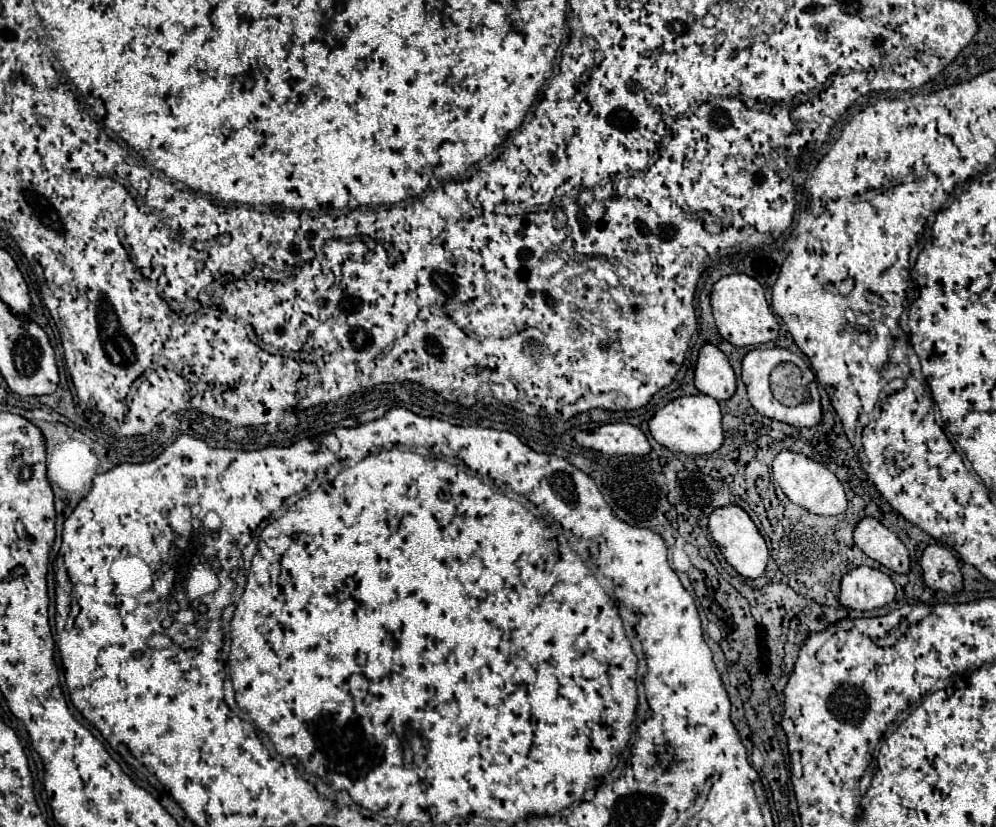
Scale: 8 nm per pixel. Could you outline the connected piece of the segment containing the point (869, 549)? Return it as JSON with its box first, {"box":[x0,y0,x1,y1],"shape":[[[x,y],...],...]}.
{"box":[854,517,910,573],"shape":[[[864,517],[854,527],[854,543],[874,561],[882,563],[890,571],[908,573],[910,559],[902,541],[874,517]]]}

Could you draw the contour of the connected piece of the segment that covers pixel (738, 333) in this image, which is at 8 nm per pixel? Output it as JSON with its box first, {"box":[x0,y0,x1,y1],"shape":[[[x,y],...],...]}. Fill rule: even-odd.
{"box":[710,273,778,347],"shape":[[[732,273],[732,275],[720,277],[712,287],[710,305],[712,305],[714,321],[720,335],[736,347],[760,345],[760,343],[774,341],[778,337],[778,319],[764,297],[762,285],[750,275]]]}

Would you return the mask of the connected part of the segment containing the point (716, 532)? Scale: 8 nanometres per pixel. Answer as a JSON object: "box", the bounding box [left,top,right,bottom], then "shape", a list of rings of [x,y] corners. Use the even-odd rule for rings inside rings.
{"box":[708,505,768,577],"shape":[[[728,505],[728,507],[718,507],[710,513],[708,517],[708,529],[710,535],[714,539],[714,543],[720,547],[722,555],[726,557],[726,561],[742,575],[742,577],[760,577],[766,569],[768,563],[768,547],[764,537],[760,535],[758,527],[754,525],[754,521],[750,519],[750,515],[738,507],[738,505]]]}

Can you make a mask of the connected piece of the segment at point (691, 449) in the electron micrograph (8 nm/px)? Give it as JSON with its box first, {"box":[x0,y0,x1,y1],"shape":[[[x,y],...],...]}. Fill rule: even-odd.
{"box":[648,393,724,455],"shape":[[[698,393],[698,395],[684,395],[678,399],[672,399],[666,407],[658,409],[654,417],[648,421],[648,429],[650,429],[650,435],[660,445],[672,451],[680,451],[688,455],[704,455],[704,453],[716,451],[724,441],[720,419],[722,415],[720,415],[718,401],[710,395]]]}

